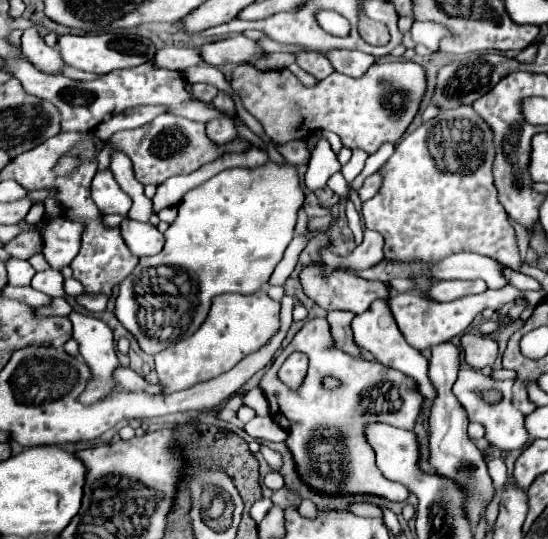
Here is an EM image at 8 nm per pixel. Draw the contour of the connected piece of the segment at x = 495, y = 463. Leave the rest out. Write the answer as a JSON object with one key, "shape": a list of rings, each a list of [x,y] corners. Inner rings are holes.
{"shape":[[[492,459],[492,461],[488,463],[488,472],[496,487],[502,487],[502,485],[506,483],[508,478],[507,467],[504,465],[502,459]]]}

